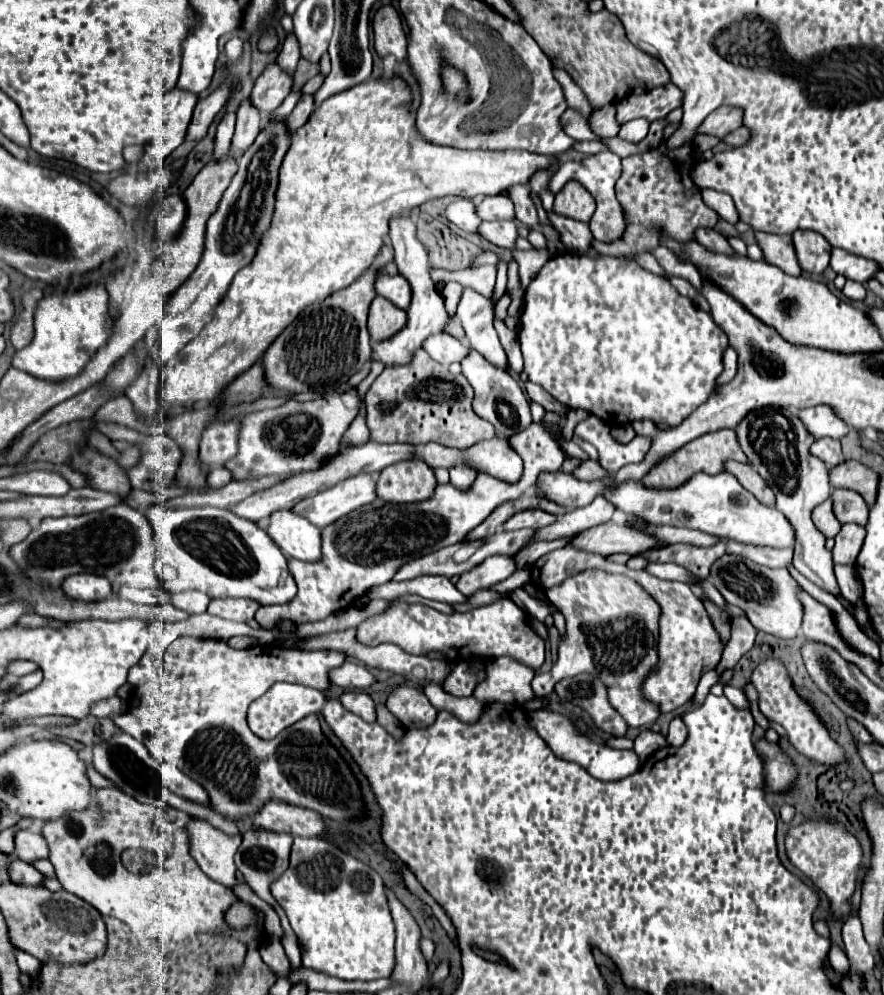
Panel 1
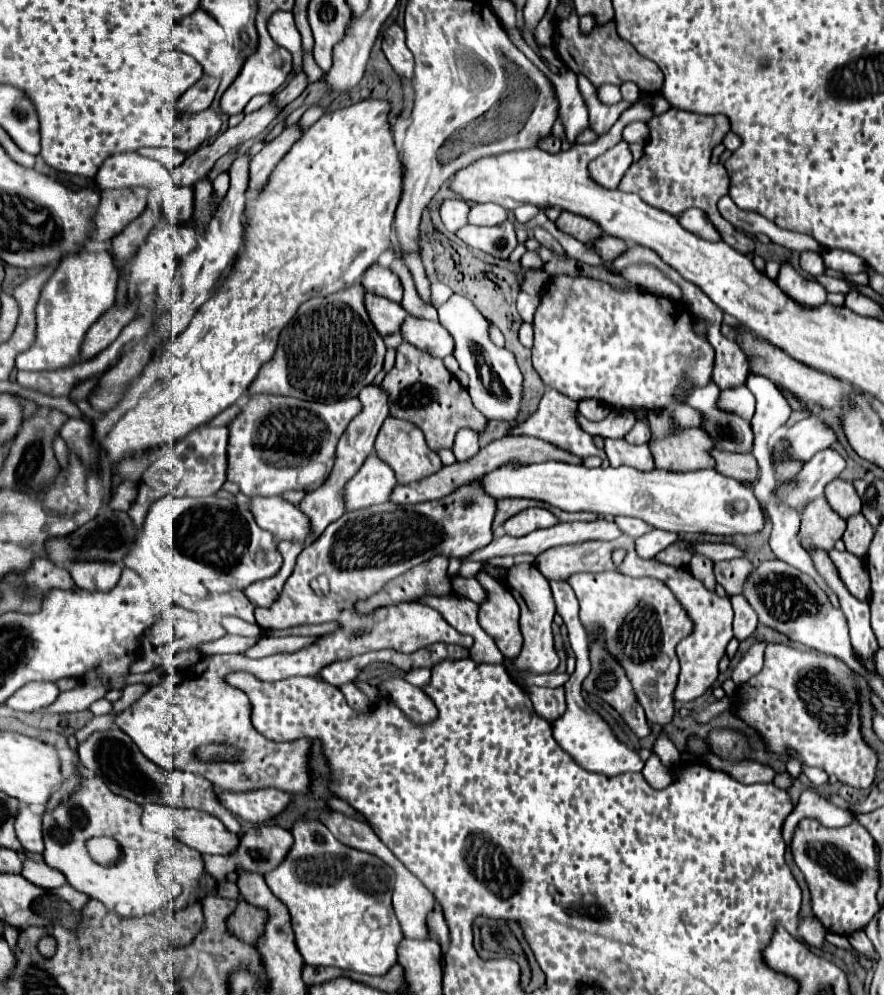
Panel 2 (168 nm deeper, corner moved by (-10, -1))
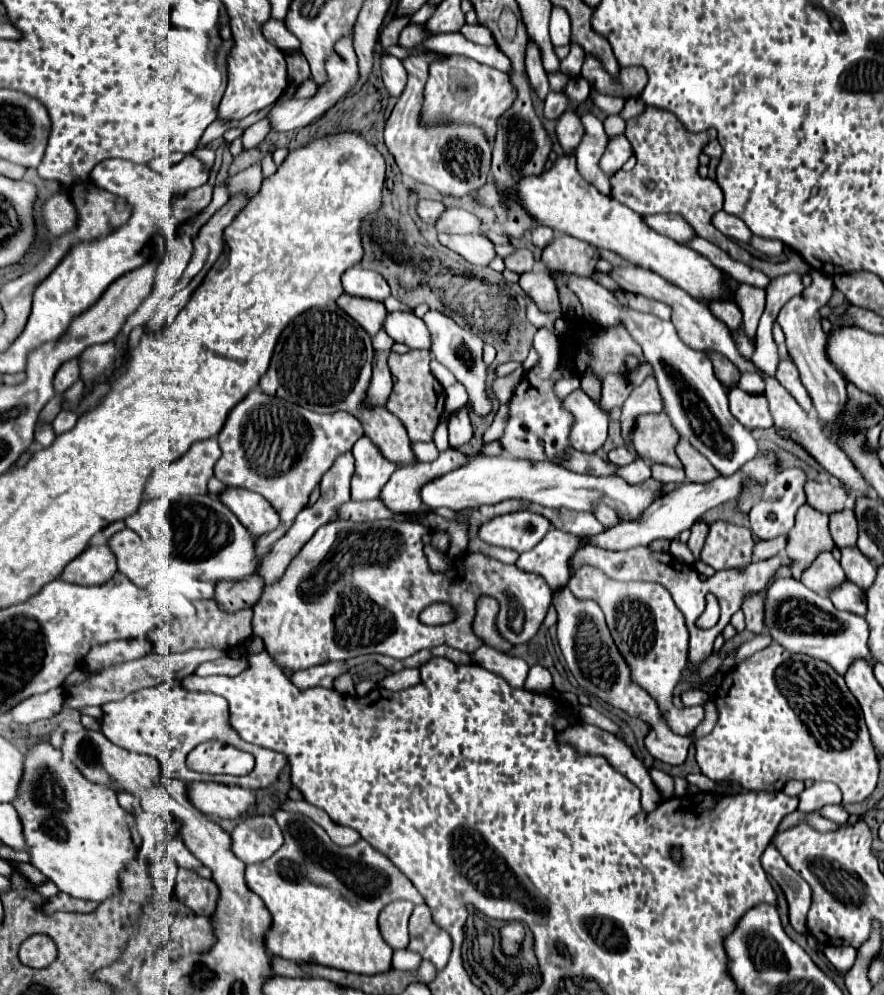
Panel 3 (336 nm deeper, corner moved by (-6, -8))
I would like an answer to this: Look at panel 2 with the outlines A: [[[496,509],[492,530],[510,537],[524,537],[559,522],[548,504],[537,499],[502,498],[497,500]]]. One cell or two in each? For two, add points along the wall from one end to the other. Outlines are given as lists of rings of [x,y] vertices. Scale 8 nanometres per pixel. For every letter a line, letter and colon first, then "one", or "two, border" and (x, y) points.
A: two, border (550, 509), (537, 505), (524, 508), (510, 516), (500, 526), (500, 530)

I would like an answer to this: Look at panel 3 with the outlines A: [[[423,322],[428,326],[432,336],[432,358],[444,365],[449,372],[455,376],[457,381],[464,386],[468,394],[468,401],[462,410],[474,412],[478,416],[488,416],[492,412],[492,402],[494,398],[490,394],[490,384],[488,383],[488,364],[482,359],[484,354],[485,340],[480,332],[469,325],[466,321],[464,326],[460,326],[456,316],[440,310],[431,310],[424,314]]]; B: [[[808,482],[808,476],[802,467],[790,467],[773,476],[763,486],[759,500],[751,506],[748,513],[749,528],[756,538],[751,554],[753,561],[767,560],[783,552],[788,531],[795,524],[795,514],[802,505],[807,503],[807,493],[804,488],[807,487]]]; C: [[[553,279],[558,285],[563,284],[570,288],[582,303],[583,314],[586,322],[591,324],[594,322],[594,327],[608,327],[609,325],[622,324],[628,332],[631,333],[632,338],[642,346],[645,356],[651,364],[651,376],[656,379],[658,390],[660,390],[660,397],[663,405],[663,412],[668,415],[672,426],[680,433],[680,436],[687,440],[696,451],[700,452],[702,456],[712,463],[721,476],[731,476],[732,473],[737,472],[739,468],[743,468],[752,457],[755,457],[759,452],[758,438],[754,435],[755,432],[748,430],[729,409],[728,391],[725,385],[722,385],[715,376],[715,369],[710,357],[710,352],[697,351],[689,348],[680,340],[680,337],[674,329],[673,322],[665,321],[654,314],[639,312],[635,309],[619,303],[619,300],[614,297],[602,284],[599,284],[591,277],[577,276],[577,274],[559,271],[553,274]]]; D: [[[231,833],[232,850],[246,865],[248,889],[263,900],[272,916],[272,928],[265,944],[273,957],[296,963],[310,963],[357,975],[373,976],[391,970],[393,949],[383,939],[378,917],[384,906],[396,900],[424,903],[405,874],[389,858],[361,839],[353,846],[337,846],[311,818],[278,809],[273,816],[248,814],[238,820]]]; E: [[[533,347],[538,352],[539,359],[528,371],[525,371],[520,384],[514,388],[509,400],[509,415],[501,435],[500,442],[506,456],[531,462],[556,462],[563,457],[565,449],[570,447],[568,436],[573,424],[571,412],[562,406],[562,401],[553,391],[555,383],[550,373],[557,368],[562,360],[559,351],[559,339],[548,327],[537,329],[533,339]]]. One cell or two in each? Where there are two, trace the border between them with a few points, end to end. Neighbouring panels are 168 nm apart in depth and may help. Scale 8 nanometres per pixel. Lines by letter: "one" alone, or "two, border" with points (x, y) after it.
A: one
B: two, border (785, 536), (777, 535), (767, 540), (756, 540)
C: one
D: two, border (273, 816), (281, 832), (283, 843), (270, 857), (262, 862), (246, 865)
E: one

